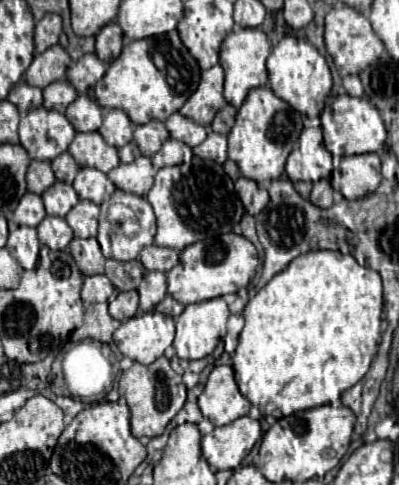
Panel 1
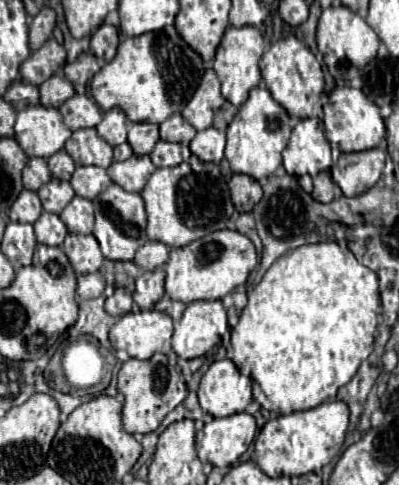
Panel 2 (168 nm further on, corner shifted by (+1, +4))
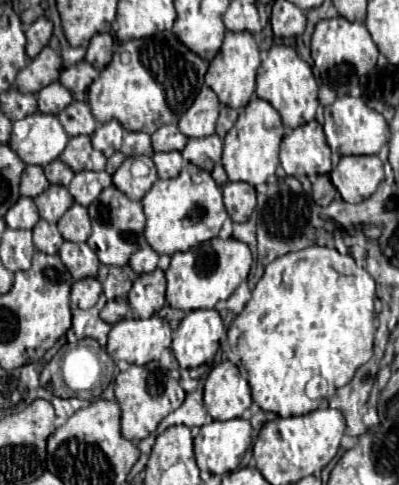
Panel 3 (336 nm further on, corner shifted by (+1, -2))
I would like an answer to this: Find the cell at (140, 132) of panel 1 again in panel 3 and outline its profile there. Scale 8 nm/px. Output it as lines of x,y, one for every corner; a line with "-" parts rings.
125,131
125,139
123,139
121,151
127,157
133,157
133,155
153,155
151,135
147,135
143,131

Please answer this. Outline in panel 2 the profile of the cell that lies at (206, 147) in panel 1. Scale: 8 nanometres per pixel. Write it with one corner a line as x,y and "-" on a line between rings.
209,127
203,131
197,131
195,139
189,143
189,149
193,155
197,155
201,161
209,163
219,163
223,159
223,149
225,149
225,133

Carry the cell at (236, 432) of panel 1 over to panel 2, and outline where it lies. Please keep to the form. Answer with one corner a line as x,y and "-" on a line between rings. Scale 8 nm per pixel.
249,413
213,419
197,437
199,459
203,463
211,463
213,467
229,467
247,451
255,431
255,417

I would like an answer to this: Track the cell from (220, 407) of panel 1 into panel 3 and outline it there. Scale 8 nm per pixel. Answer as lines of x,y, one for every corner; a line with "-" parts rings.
223,361
209,373
203,387
203,405
213,419
241,417
251,403
251,387
233,363

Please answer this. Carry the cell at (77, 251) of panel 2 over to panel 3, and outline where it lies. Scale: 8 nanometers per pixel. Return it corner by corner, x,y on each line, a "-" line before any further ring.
65,241
59,249
59,257
75,281
85,279
85,277
95,277
101,265
97,255
91,251
87,243

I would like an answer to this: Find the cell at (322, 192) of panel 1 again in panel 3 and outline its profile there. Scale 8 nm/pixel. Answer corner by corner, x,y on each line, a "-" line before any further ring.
319,175
313,183
313,201
321,207
327,207
337,195
337,189
333,187
329,175

